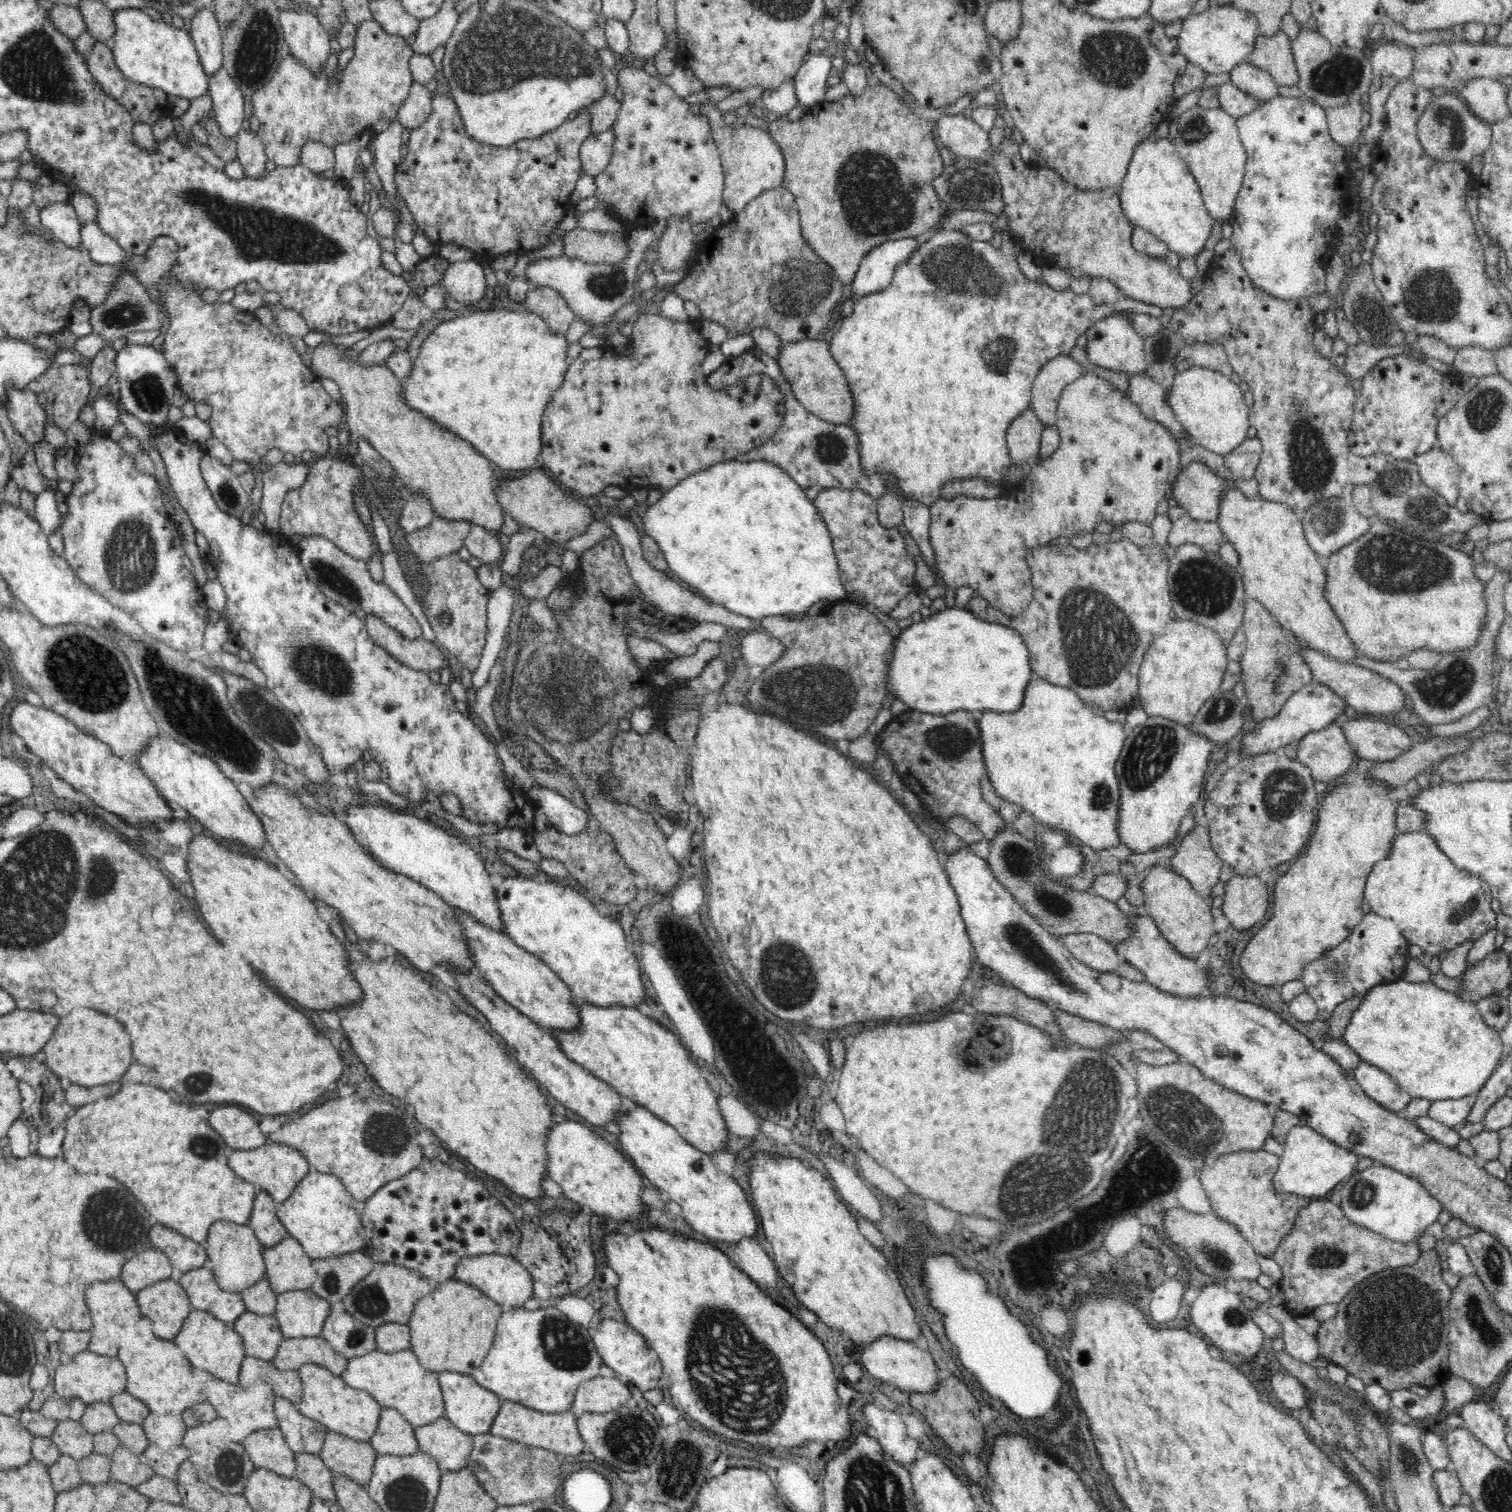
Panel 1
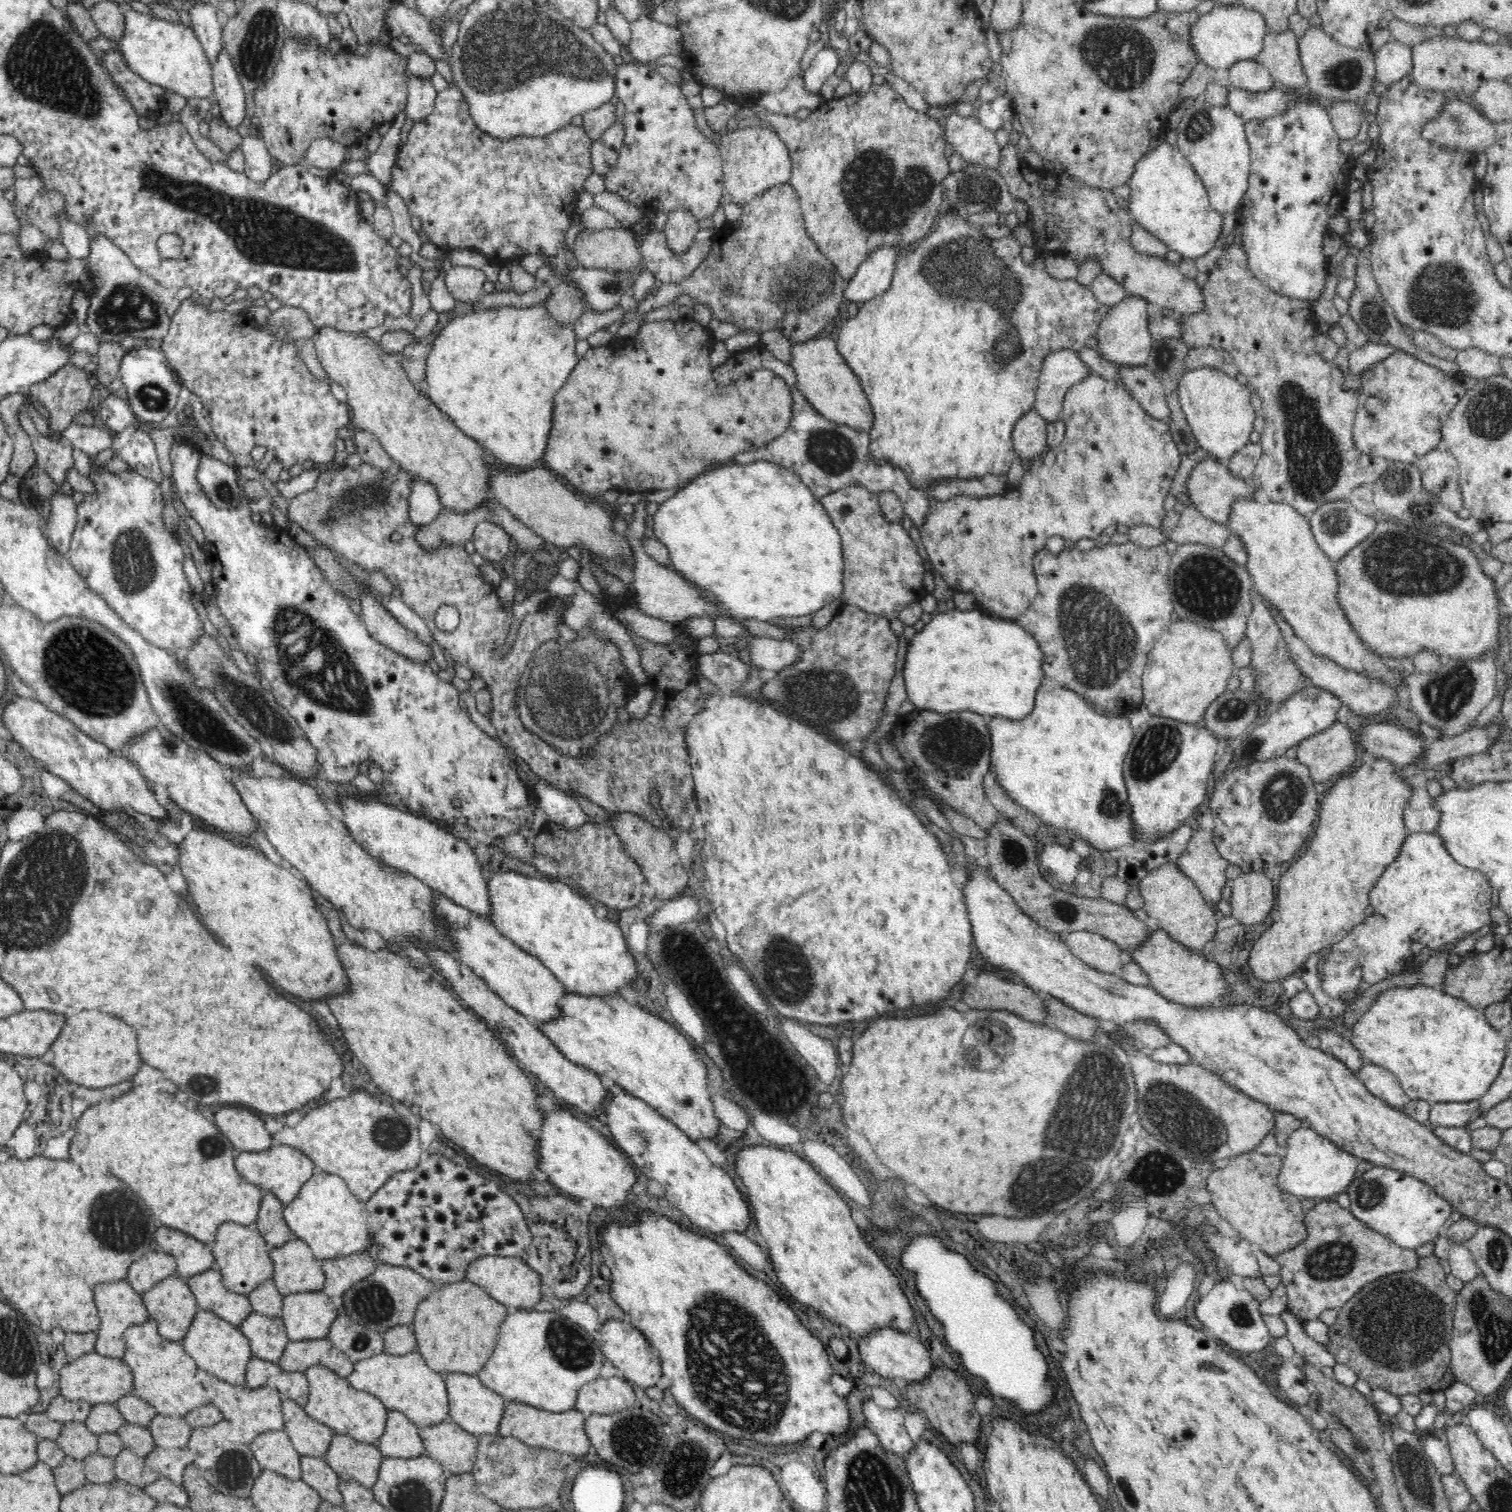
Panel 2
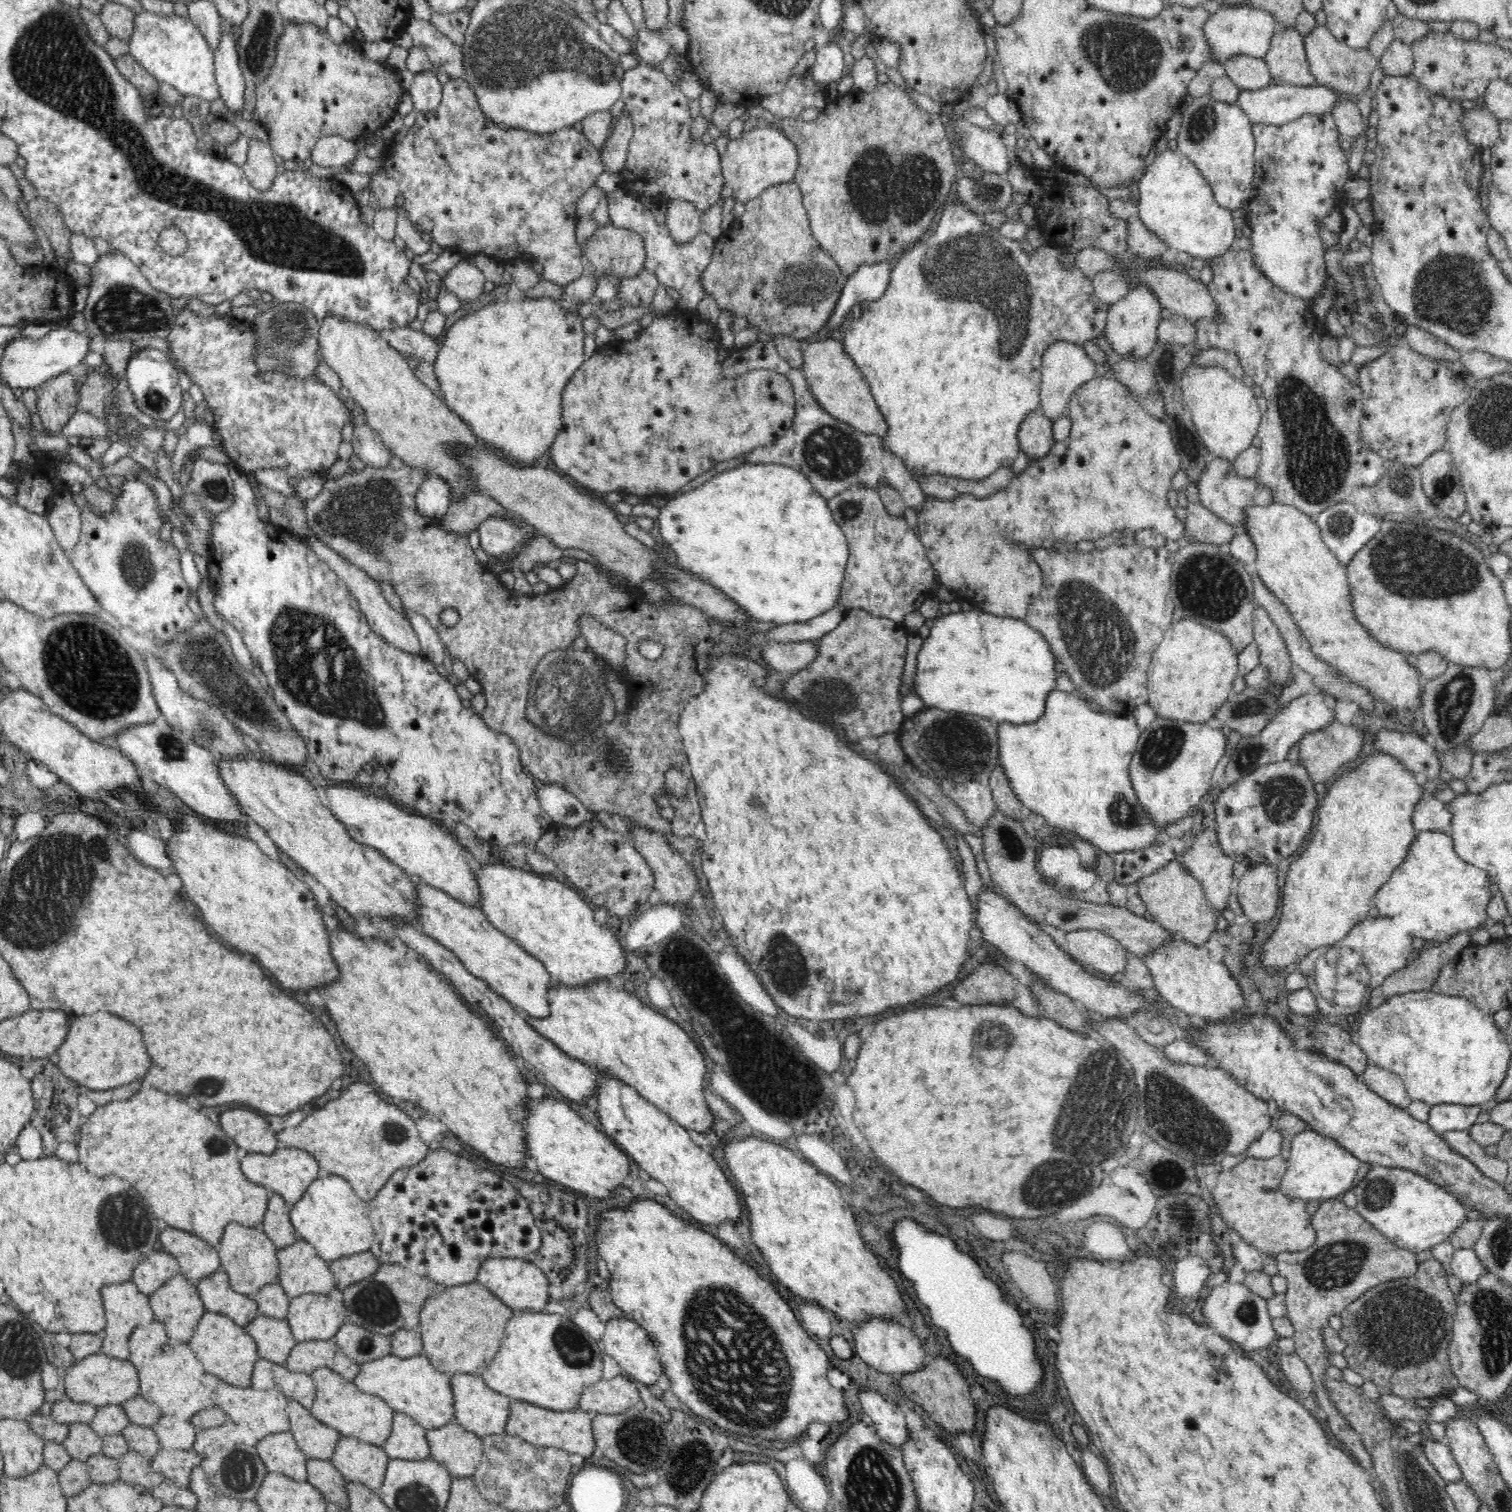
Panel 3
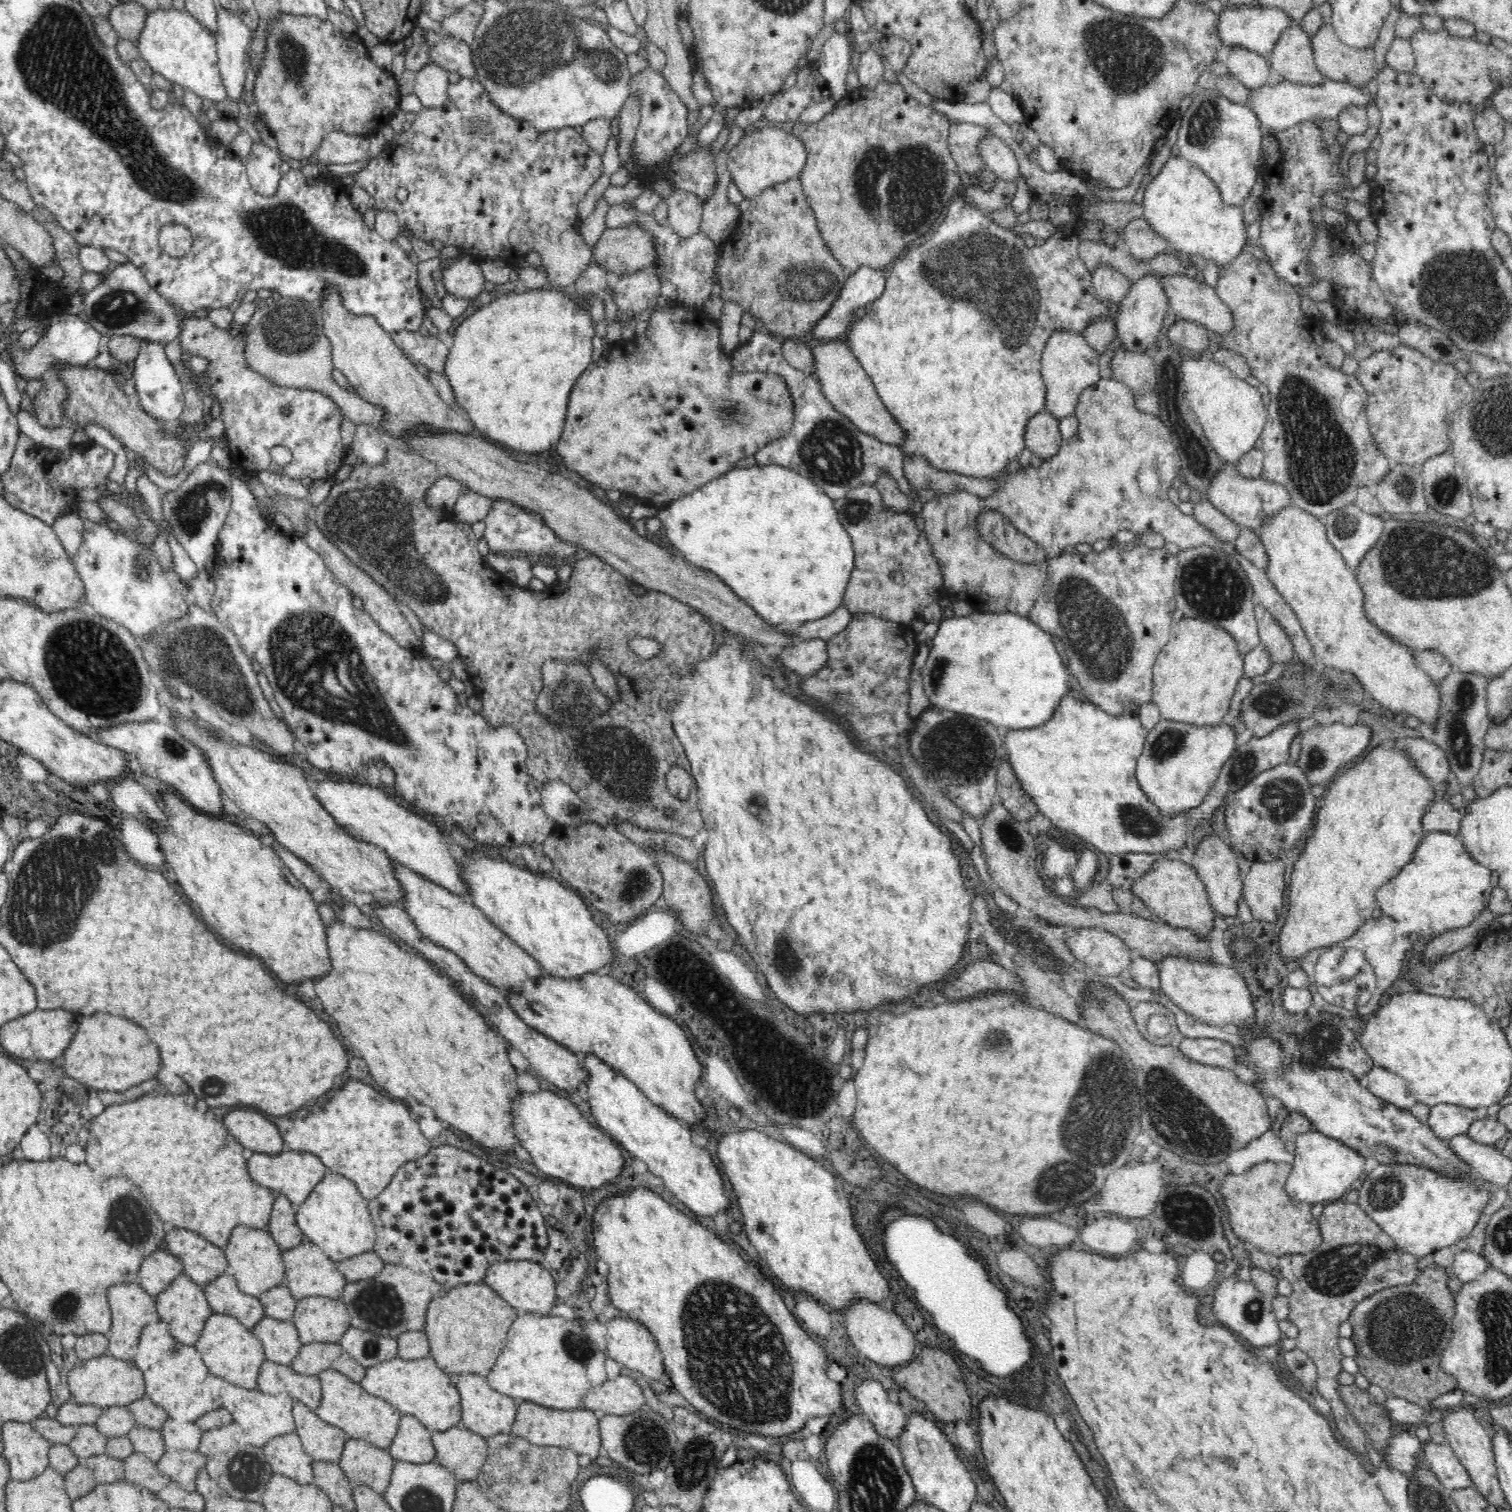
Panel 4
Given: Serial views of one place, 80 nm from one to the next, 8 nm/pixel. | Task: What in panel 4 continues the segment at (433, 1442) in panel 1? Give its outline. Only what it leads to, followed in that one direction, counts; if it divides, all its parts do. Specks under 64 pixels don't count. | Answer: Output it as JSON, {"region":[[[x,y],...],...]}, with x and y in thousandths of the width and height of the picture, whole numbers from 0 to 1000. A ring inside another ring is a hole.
{"region":[[[302,943],[292,947],[285,948],[286,955],[288,958],[287,966],[294,969],[303,980],[315,979],[322,964],[322,952],[307,943]]]}

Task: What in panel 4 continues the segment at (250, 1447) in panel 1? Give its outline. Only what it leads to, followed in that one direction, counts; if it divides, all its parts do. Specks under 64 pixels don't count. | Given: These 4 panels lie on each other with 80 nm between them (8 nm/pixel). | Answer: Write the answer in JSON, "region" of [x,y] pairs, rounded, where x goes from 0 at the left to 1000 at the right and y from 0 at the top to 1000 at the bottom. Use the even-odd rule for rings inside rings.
{"region":[[[196,948],[183,950],[177,952],[173,959],[183,975],[186,975],[194,978],[199,982],[207,981],[206,975],[207,964],[200,957],[200,953]]]}

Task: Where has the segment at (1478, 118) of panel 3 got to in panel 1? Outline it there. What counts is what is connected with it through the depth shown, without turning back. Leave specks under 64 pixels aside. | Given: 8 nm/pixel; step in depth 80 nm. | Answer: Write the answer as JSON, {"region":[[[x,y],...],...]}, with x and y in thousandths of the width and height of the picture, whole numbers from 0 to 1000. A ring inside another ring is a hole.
{"region":[[[963,62],[947,65],[938,78],[937,89],[945,104],[952,107],[967,107],[968,109],[976,103],[981,103],[987,92],[985,82],[978,79]]]}

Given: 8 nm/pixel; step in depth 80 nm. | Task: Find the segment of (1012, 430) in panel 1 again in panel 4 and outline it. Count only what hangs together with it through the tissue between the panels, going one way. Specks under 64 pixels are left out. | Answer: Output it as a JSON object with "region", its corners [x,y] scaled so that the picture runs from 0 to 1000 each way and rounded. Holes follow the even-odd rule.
{"region":[[[692,271],[684,274],[677,284],[679,296],[690,304],[698,301],[703,290],[700,277]]]}

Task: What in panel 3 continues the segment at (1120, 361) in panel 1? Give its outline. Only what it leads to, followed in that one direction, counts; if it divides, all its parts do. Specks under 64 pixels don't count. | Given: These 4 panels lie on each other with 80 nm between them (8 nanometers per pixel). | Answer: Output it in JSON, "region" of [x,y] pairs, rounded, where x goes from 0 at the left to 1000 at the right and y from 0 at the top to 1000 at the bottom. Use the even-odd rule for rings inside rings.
{"region":[[[751,188],[741,199],[733,202],[730,220],[736,230],[737,237],[758,237],[766,226],[766,213],[770,209],[765,194],[759,188]]]}

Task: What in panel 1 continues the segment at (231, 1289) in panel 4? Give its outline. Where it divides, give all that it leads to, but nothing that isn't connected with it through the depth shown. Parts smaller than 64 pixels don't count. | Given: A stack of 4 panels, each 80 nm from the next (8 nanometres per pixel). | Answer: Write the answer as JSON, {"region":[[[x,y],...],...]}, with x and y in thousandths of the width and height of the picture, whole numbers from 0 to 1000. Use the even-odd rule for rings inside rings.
{"region":[[[138,837],[122,841],[118,849],[123,853],[127,865],[141,869],[147,874],[153,876],[163,867],[160,856],[147,853]]]}

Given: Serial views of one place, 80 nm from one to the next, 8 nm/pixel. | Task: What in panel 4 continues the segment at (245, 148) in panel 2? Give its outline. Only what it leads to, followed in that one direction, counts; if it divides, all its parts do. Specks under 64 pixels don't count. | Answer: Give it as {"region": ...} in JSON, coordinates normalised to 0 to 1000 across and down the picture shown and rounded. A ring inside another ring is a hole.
{"region":[[[169,95],[166,96],[164,104],[160,107],[167,126],[173,130],[182,130],[187,116],[185,101],[173,95]]]}

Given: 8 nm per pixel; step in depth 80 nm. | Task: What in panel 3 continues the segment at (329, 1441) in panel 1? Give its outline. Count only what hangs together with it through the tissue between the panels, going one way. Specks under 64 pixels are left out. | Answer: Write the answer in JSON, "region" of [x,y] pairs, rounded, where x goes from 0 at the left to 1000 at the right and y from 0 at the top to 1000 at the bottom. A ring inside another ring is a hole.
{"region":[[[226,949],[220,963],[220,968],[231,979],[241,981],[249,986],[255,975],[257,963],[253,957],[234,950]]]}

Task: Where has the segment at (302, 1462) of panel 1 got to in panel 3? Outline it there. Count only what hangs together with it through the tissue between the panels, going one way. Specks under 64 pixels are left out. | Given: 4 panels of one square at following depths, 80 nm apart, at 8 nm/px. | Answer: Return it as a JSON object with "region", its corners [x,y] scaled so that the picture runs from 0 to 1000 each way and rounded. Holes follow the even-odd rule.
{"region":[[[203,965],[202,973],[204,973],[204,980],[214,988],[217,994],[221,994],[230,999],[231,996],[230,986],[229,986],[230,979],[219,966]]]}

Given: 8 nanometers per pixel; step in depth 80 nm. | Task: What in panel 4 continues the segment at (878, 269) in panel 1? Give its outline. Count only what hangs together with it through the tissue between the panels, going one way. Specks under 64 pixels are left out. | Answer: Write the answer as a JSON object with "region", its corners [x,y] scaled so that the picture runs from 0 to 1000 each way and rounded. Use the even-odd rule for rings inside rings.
{"region":[[[570,176],[569,178],[562,181],[556,191],[553,198],[550,200],[549,205],[545,210],[542,210],[534,222],[536,227],[553,226],[561,218],[563,208],[569,202],[573,203],[575,200],[581,198],[585,191],[587,179],[579,179],[575,176]]]}

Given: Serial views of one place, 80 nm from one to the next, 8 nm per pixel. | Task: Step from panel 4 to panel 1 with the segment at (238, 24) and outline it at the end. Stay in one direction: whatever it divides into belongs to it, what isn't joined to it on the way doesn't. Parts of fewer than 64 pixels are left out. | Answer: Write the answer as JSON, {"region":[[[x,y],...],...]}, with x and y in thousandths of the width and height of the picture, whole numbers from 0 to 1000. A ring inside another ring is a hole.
{"region":[[[146,44],[138,53],[138,62],[140,64],[140,77],[144,81],[146,87],[151,91],[156,91],[161,81],[161,64],[151,46]]]}

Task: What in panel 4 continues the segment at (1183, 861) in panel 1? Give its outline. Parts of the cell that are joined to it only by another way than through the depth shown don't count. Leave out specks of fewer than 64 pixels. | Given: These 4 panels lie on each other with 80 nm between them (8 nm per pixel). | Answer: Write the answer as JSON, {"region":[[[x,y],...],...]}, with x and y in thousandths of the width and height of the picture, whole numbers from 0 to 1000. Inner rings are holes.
{"region":[[[798,552],[791,560],[788,571],[797,585],[798,593],[803,603],[810,606],[815,606],[819,609],[819,595],[821,594],[822,582],[820,581],[817,564],[807,552]]]}

